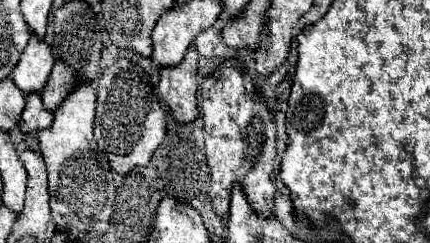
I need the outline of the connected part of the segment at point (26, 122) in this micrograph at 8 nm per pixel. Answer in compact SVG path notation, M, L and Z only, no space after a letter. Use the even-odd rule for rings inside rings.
M40 94L26 96L26 108L20 118L20 130L24 134L30 134L30 132L38 132L42 128L50 128L52 118L54 118L54 112L44 108Z

